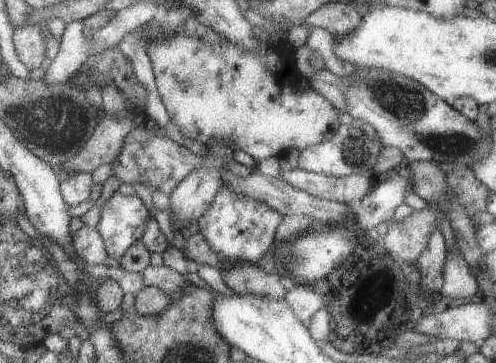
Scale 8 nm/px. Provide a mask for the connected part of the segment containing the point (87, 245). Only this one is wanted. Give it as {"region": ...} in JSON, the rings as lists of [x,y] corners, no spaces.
{"region":[[[98,227],[79,229],[74,234],[74,245],[80,258],[89,264],[105,264],[110,256],[106,240]]]}

